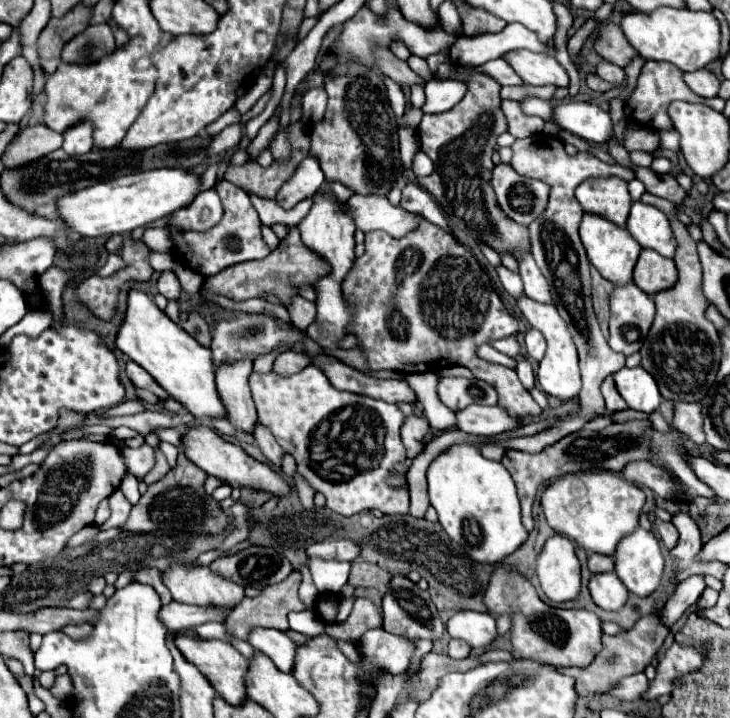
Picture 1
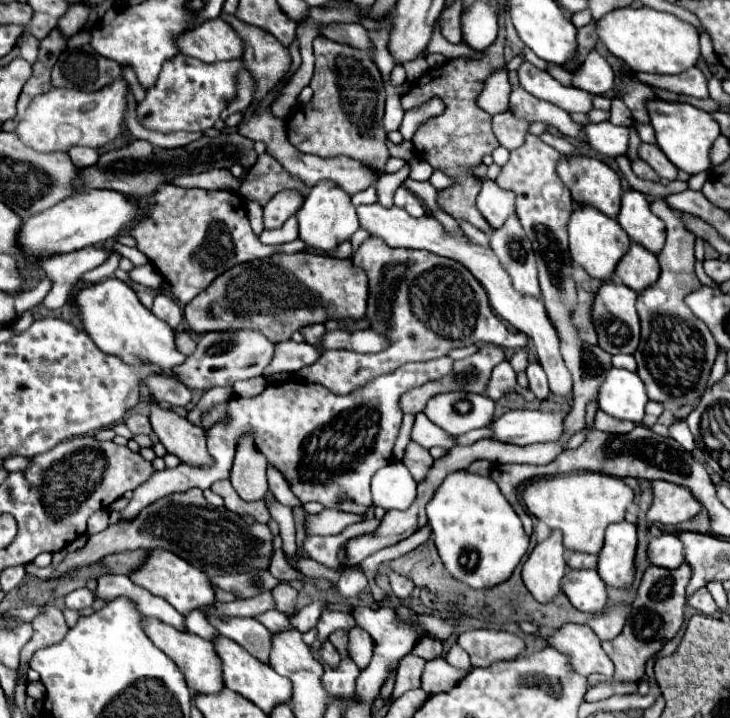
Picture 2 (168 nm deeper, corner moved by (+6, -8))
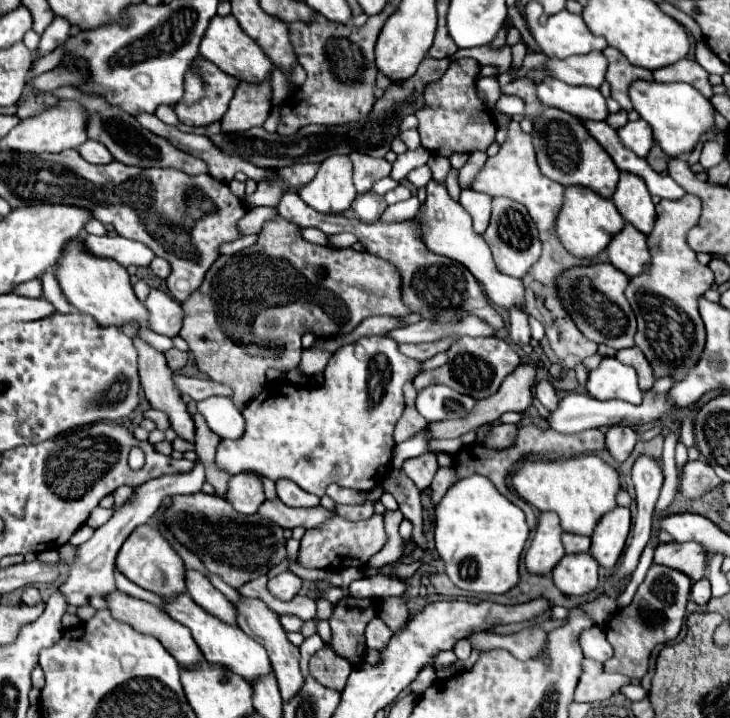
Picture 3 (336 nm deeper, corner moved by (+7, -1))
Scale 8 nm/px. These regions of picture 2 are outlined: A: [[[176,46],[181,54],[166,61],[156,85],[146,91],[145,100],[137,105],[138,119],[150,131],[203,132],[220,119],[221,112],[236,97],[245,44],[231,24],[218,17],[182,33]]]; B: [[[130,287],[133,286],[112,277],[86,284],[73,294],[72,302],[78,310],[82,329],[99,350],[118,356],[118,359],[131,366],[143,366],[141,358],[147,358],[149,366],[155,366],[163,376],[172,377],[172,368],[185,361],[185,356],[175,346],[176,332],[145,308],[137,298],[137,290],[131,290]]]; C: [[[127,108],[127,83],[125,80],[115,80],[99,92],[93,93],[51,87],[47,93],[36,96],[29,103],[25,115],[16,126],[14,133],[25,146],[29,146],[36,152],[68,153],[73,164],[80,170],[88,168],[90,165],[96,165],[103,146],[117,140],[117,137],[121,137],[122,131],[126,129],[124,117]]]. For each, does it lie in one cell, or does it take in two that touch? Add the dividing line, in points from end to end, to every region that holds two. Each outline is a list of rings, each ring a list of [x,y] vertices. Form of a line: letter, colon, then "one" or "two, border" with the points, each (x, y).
A: two, border (181, 53), (208, 63), (241, 59)
B: one
C: two, border (100, 150), (88, 146), (75, 145), (68, 152)

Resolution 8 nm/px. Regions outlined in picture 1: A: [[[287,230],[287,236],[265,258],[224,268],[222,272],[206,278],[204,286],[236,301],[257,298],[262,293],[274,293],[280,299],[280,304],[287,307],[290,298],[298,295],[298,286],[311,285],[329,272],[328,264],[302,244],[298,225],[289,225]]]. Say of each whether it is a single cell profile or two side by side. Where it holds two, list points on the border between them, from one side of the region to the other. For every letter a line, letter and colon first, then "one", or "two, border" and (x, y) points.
A: one

